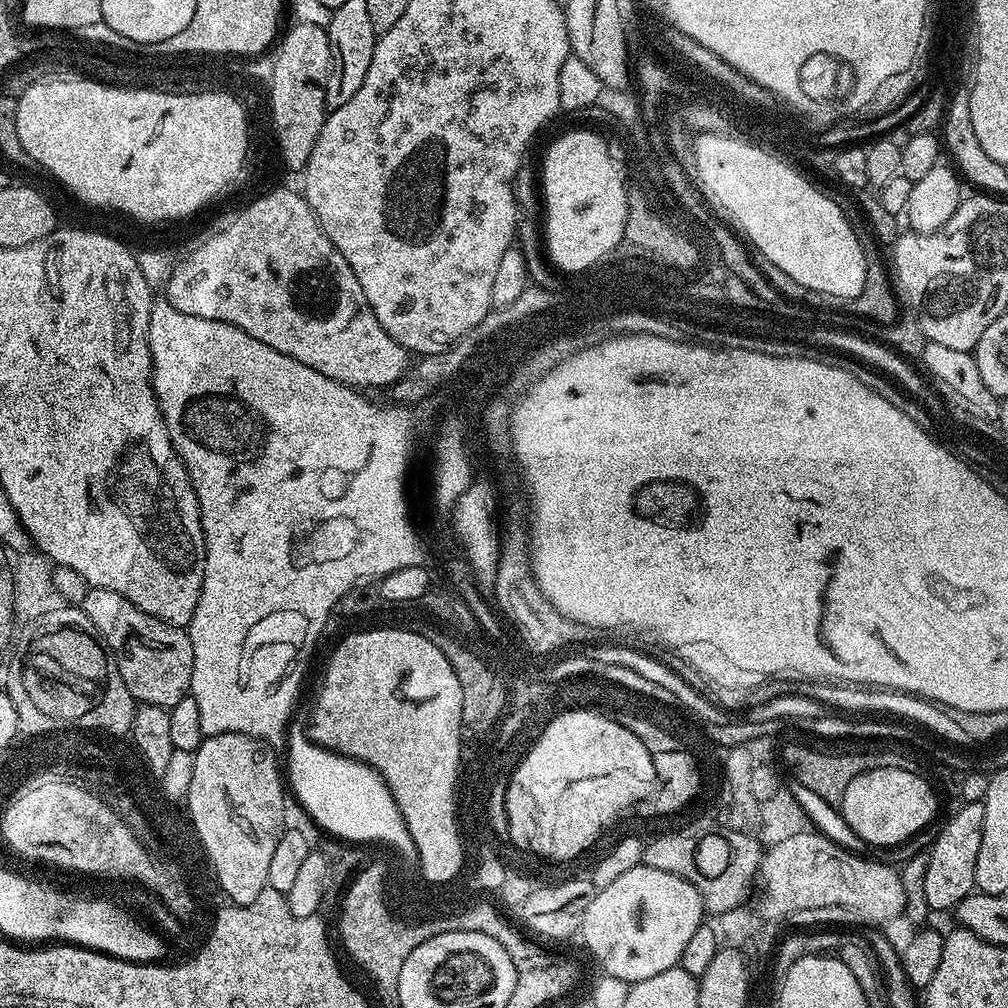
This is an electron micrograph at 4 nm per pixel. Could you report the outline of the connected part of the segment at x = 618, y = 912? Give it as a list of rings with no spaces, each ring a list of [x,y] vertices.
[[[638,867],[626,870],[622,878],[596,894],[586,906],[578,936],[604,967],[603,975],[620,978],[631,986],[677,967],[686,941],[700,928],[705,916],[702,898],[686,878],[666,870]]]

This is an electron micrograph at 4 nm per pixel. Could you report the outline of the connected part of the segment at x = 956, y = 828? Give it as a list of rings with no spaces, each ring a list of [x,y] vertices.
[[[961,803],[960,809],[939,829],[936,840],[926,852],[926,902],[933,913],[955,910],[976,888],[978,850],[982,850],[982,830],[986,822],[983,803]]]

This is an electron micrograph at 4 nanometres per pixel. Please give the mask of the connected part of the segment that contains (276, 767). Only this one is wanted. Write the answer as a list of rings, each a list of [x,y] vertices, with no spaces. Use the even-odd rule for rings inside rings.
[[[227,732],[218,736],[205,736],[201,740],[200,745],[190,756],[189,775],[192,778],[192,817],[194,818],[194,826],[200,828],[200,836],[202,842],[208,844],[208,853],[211,860],[216,860],[216,868],[220,880],[224,880],[224,888],[227,892],[232,892],[231,896],[236,900],[254,900],[258,898],[258,894],[262,894],[262,890],[268,887],[268,875],[270,874],[270,861],[274,859],[274,850],[278,847],[278,838],[283,834],[286,827],[284,821],[284,792],[286,796],[286,780],[282,775],[282,764],[276,761],[276,756],[271,747],[256,736],[247,736],[246,734],[238,734],[237,732]]]

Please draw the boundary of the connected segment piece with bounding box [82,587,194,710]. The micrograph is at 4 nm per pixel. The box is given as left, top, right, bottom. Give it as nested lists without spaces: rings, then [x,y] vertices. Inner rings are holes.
[[[89,587],[82,607],[86,618],[94,622],[94,630],[98,630],[104,645],[112,653],[114,662],[118,666],[118,674],[122,674],[122,682],[126,682],[126,690],[130,690],[133,701],[170,710],[175,704],[182,702],[184,696],[189,695],[194,674],[194,646],[183,627],[167,624],[146,614],[146,610],[138,610],[134,602],[122,598],[122,594],[114,590]]]

